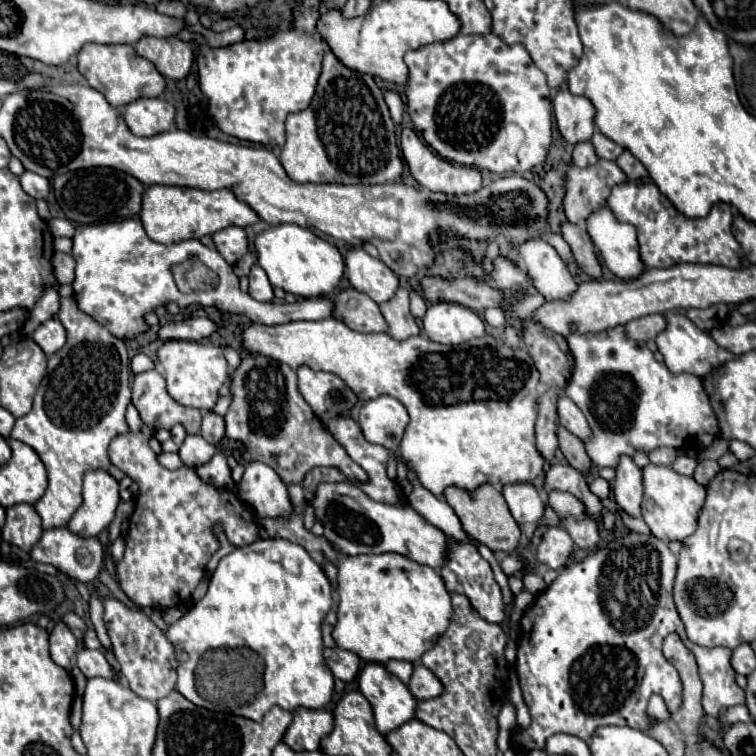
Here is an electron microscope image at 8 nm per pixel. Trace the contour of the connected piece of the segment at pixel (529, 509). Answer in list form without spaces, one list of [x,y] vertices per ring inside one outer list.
[[[506,484],[500,488],[514,520],[522,524],[536,524],[544,514],[544,502],[532,484]]]

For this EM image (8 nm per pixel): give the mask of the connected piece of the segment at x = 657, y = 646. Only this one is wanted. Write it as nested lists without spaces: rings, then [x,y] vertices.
[[[630,532],[628,536],[624,538],[618,538],[614,542],[610,542],[606,548],[600,548],[596,550],[594,554],[590,554],[586,560],[582,562],[576,562],[576,564],[570,564],[566,566],[566,570],[540,594],[540,600],[534,602],[534,610],[532,610],[532,604],[528,606],[528,610],[524,612],[522,620],[520,622],[526,622],[524,624],[524,630],[520,630],[518,634],[518,654],[516,654],[516,674],[518,674],[518,680],[520,680],[520,688],[522,688],[522,694],[524,694],[524,702],[528,702],[528,708],[530,708],[530,716],[532,716],[532,724],[528,728],[520,728],[514,736],[514,750],[524,754],[524,752],[530,752],[530,750],[540,750],[544,748],[544,742],[552,736],[552,734],[558,734],[558,732],[568,732],[568,734],[574,734],[578,738],[584,738],[586,742],[592,738],[594,730],[600,728],[600,726],[606,726],[606,724],[616,724],[616,726],[630,726],[630,728],[636,728],[636,730],[642,730],[646,732],[648,726],[652,726],[652,718],[648,716],[646,712],[646,706],[648,706],[648,698],[650,694],[660,694],[664,700],[666,700],[666,706],[670,712],[676,712],[682,704],[682,686],[680,686],[680,676],[676,674],[676,668],[662,656],[662,640],[666,638],[666,634],[670,632],[676,632],[682,642],[686,644],[686,648],[690,648],[696,656],[696,662],[698,662],[698,668],[700,668],[700,676],[702,676],[702,682],[704,682],[704,696],[702,696],[702,706],[704,706],[704,712],[710,714],[710,716],[718,716],[720,712],[724,712],[726,708],[734,706],[734,704],[744,704],[744,690],[736,684],[736,672],[732,670],[732,650],[728,648],[704,648],[704,646],[698,646],[694,642],[688,640],[686,632],[684,632],[684,624],[676,612],[676,606],[674,600],[672,600],[672,586],[674,586],[674,579],[676,576],[676,556],[668,550],[666,542],[654,538],[654,536],[642,536],[642,534],[636,534],[636,532]]]

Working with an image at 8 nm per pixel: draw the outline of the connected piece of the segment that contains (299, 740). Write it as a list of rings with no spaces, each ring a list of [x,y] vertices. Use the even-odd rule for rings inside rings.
[[[294,710],[294,720],[288,726],[282,742],[292,750],[318,750],[320,740],[332,730],[332,714],[328,710]]]

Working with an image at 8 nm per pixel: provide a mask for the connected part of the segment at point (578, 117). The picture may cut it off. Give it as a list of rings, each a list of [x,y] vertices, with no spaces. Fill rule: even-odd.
[[[560,90],[554,98],[554,116],[562,138],[570,144],[588,142],[594,134],[596,108],[588,98]]]

